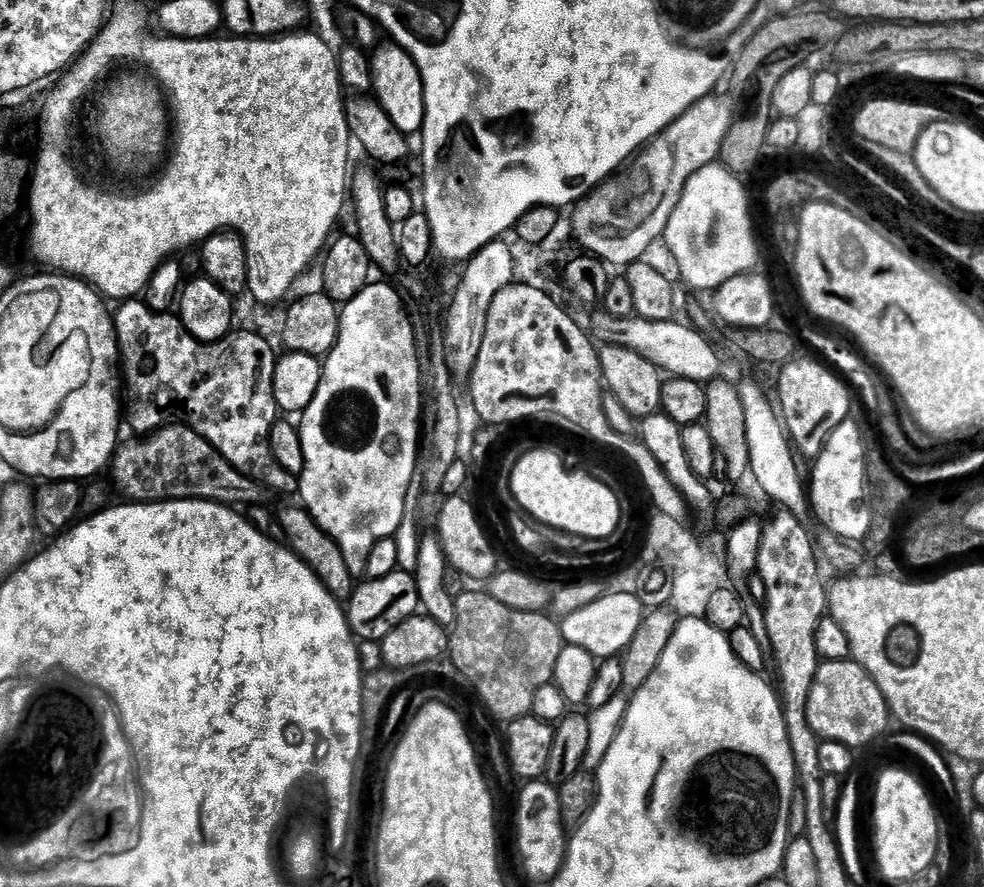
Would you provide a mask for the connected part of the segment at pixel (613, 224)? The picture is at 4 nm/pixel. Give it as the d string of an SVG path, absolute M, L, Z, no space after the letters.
M716 94L703 96L669 128L648 141L622 174L608 177L571 209L572 232L585 253L619 270L648 256L652 243L663 237L686 182L707 164L717 163L722 142L734 119L727 102L718 97Z

